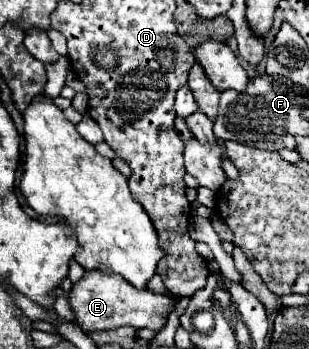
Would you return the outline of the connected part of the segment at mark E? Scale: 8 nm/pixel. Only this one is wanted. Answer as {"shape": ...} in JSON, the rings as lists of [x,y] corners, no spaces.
{"shape":[[[88,270],[84,276],[72,284],[72,288],[66,294],[68,304],[76,316],[76,324],[84,332],[96,332],[96,330],[114,330],[122,326],[132,328],[150,328],[150,330],[162,330],[166,326],[168,316],[178,306],[180,296],[176,294],[158,294],[148,288],[136,288],[130,282],[126,282],[118,274],[102,274],[100,270]]]}

